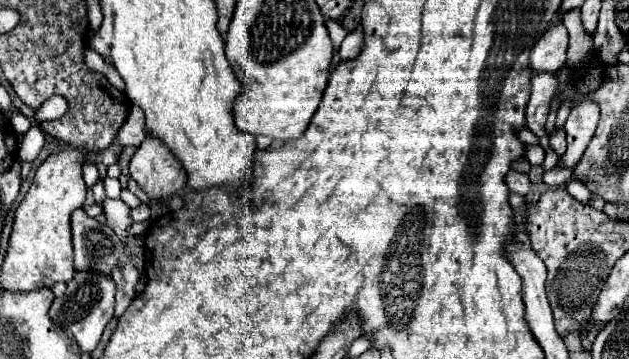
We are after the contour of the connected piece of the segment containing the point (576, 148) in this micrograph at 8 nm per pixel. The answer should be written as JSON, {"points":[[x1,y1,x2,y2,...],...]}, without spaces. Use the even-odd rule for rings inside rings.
{"points":[[583,99,573,105,567,121,567,153,561,157,561,165,567,169,573,169,581,155,585,153,585,145,589,145,593,137,593,129,599,121,599,105,591,99]]}

